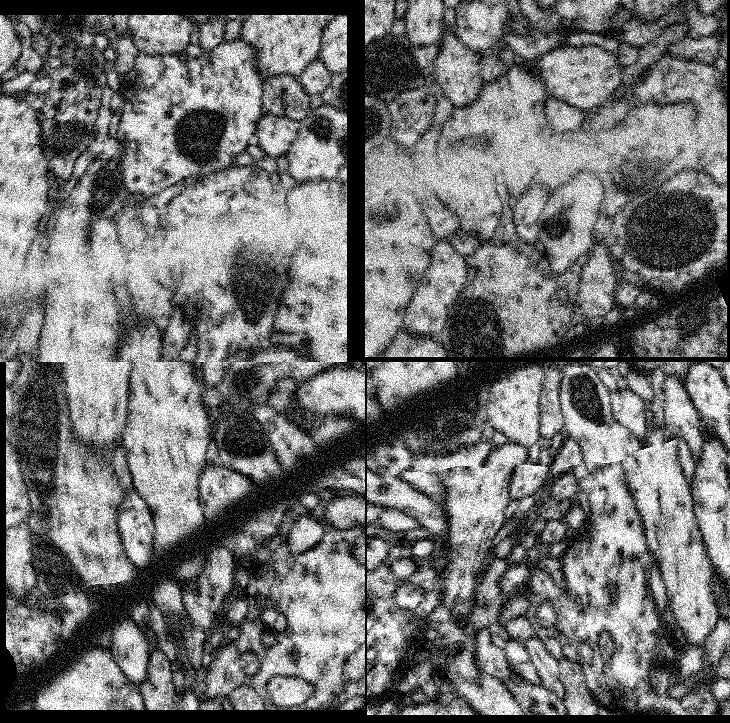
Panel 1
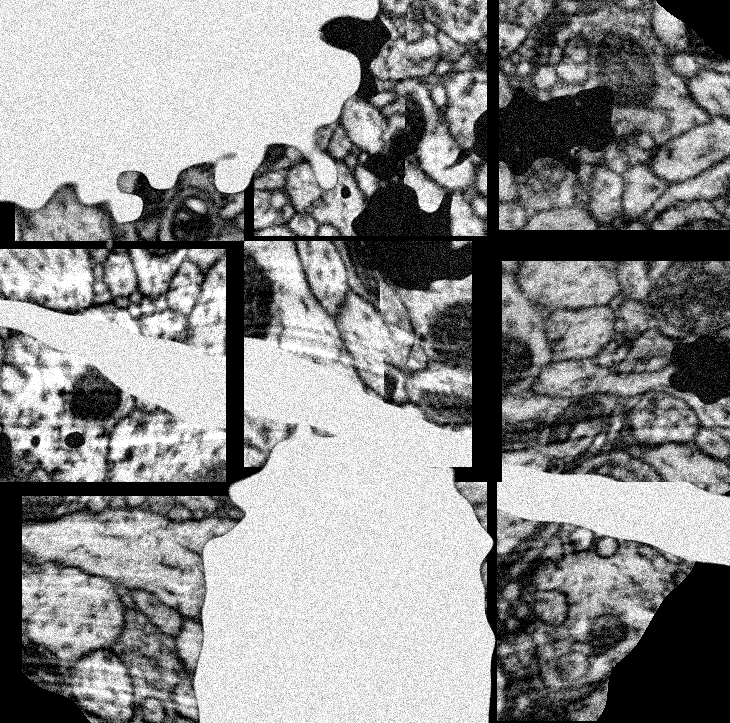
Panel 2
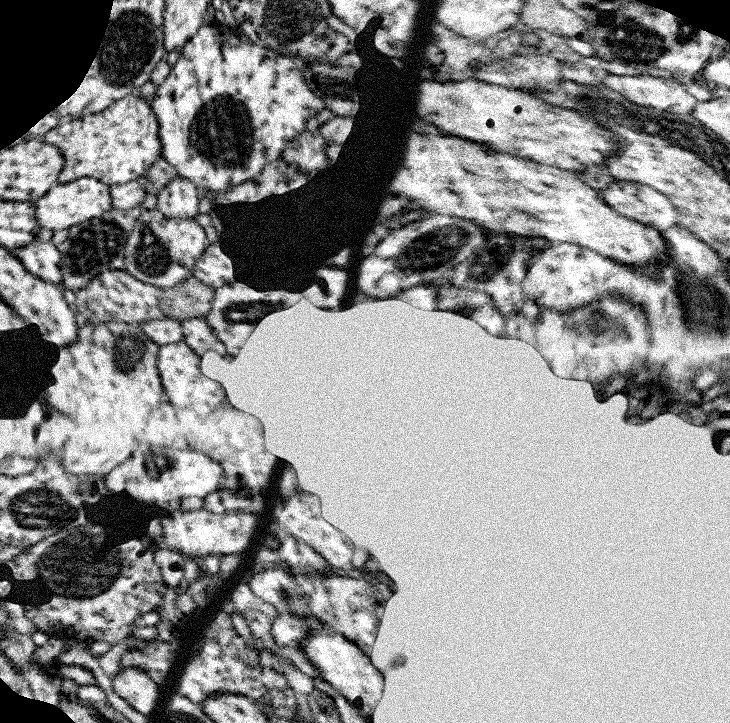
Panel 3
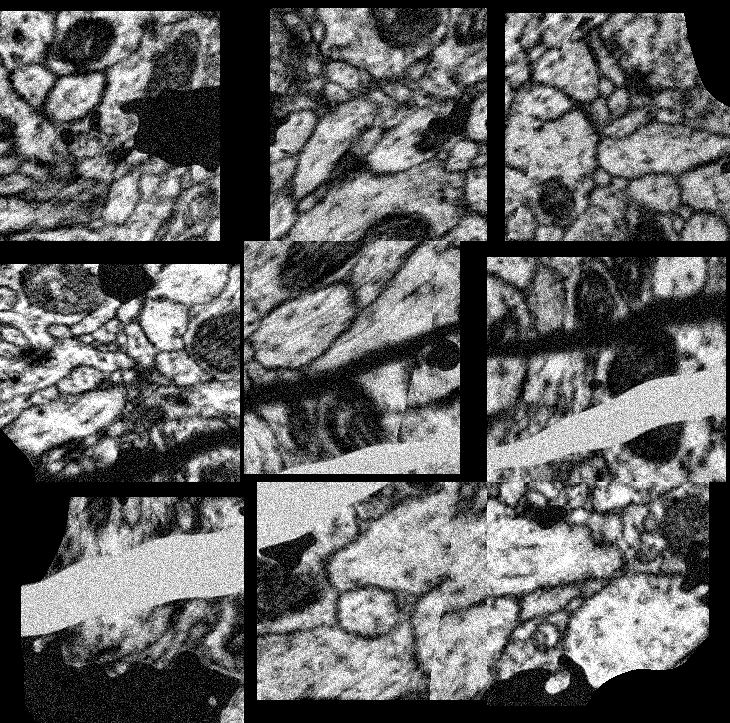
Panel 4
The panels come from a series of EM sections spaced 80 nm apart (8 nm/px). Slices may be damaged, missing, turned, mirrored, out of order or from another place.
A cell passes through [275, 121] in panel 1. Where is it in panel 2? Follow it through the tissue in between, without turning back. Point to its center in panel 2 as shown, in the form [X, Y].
[120, 276]

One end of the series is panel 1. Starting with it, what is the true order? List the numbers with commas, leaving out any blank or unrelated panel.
1, 3, 4, 2

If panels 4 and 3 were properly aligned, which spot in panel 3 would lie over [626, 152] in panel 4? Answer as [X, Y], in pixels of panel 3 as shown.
[42, 314]

